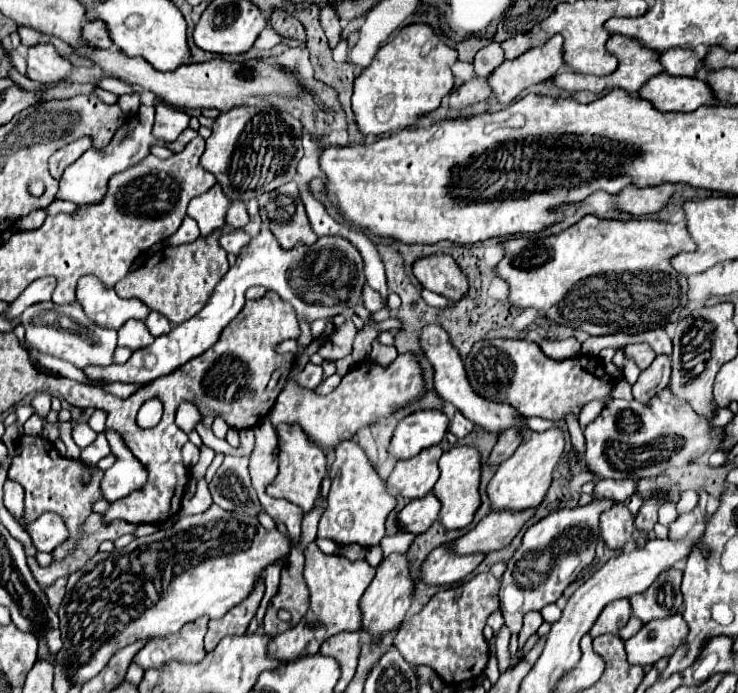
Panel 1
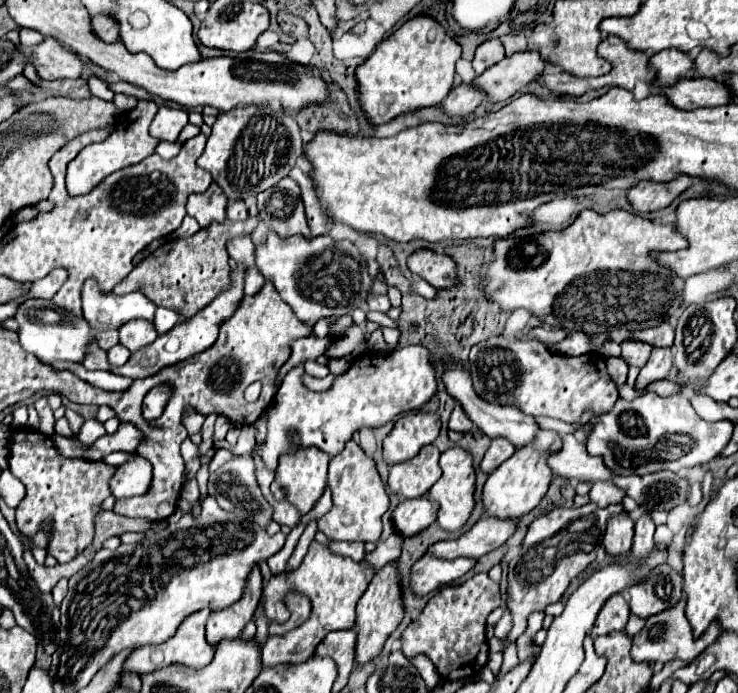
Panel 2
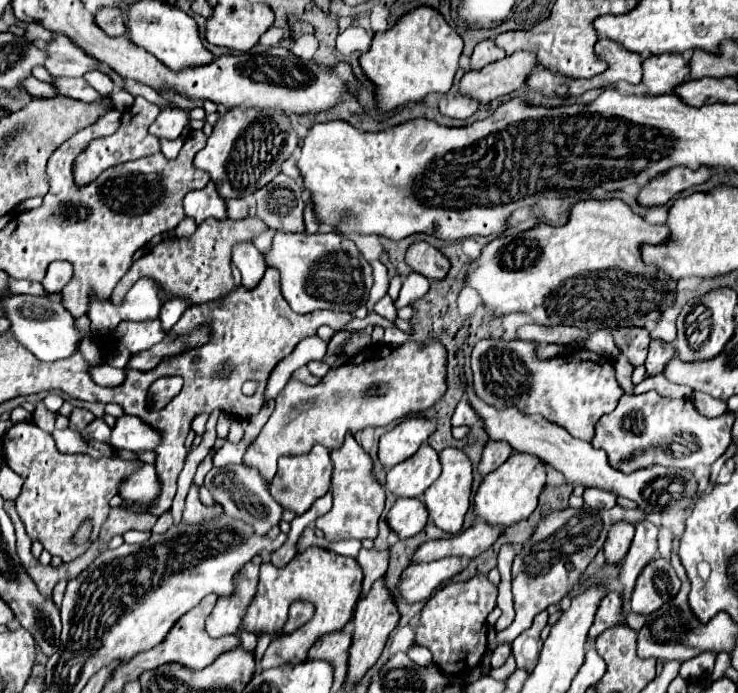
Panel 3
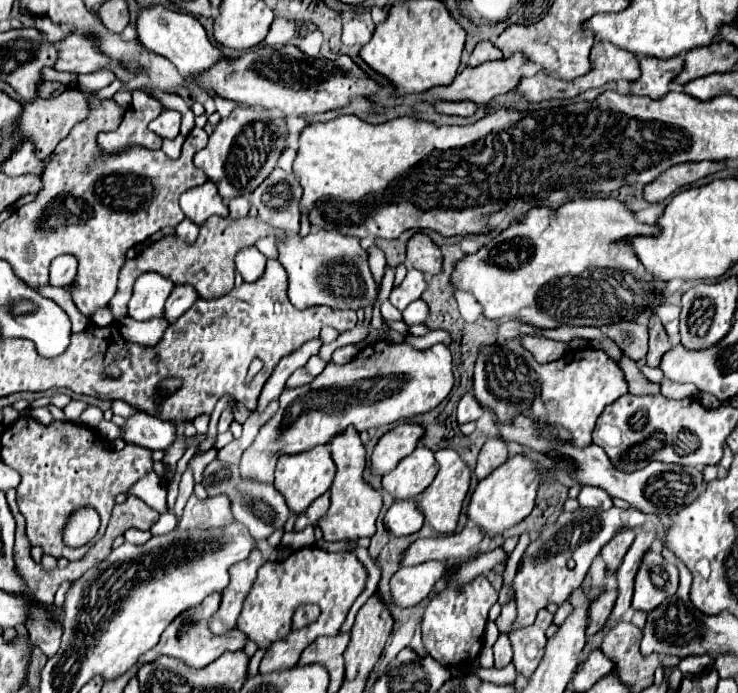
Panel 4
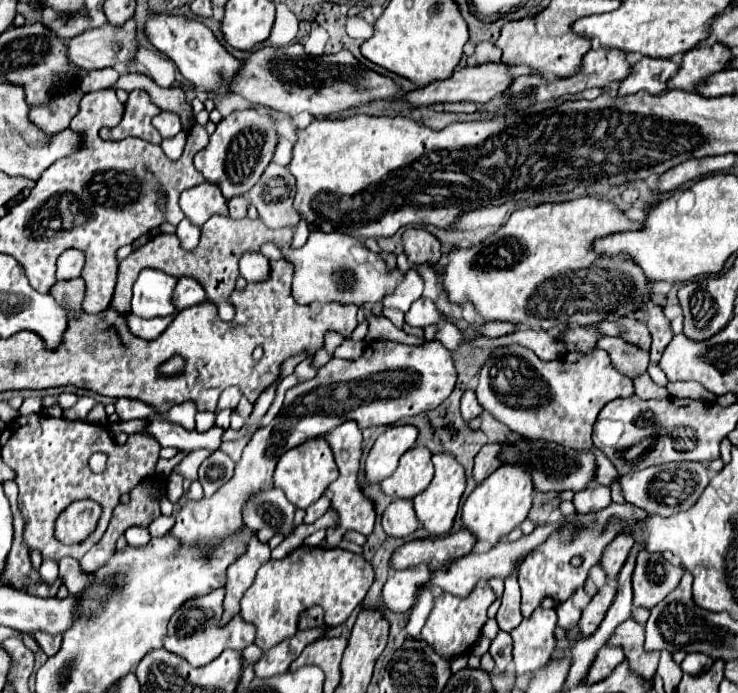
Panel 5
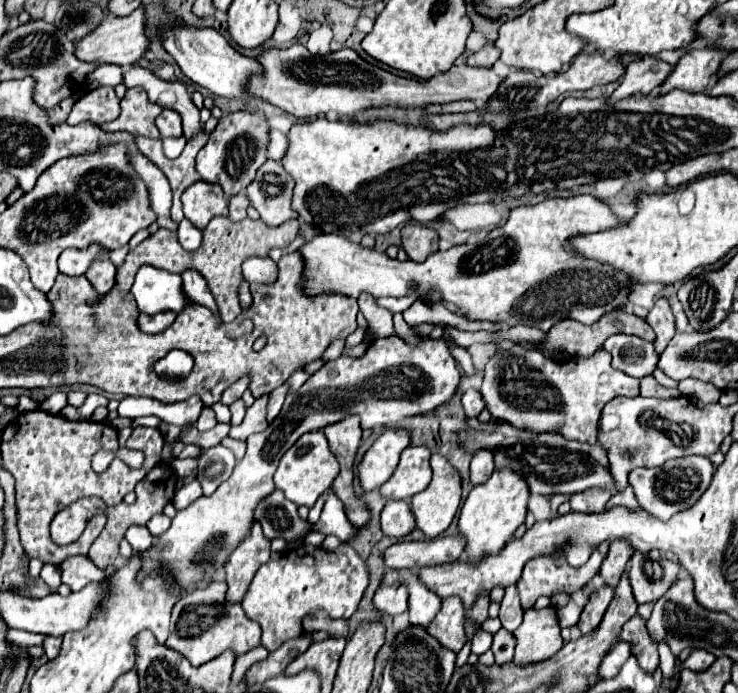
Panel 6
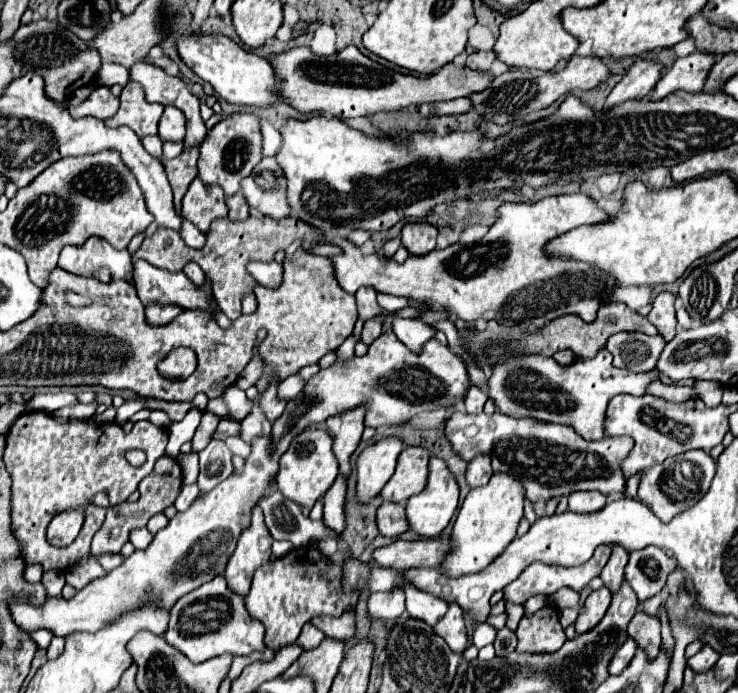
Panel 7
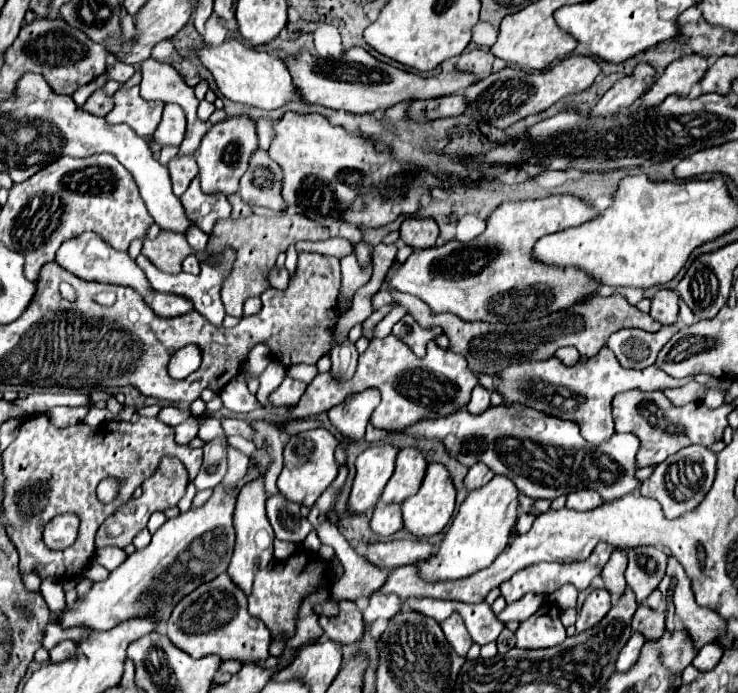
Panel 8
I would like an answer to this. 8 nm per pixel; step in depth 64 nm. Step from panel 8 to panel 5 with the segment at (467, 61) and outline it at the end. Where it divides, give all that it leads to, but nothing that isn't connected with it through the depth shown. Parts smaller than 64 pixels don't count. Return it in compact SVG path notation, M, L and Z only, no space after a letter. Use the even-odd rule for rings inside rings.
M480 42L474 50L474 54L468 58L470 66L478 66L478 64L486 64L486 62L500 62L500 50L492 44L492 42Z

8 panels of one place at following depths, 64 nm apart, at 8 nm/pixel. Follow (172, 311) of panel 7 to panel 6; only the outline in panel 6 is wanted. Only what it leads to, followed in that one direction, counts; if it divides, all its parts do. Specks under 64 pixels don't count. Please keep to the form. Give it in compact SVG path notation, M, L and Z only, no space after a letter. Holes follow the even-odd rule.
M160 312L160 314L154 314L154 316L146 316L146 314L140 314L138 316L138 328L146 334L158 334L162 330L166 330L172 322L174 322L176 314L172 312Z

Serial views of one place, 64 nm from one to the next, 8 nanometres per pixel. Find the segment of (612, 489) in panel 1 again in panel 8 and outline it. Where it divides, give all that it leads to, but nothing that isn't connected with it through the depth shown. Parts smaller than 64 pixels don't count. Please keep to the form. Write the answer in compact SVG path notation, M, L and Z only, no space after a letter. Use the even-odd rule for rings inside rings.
M572 492L568 494L568 502L566 502L566 508L570 510L592 510L596 506L600 506L604 500L600 500L600 494L598 492Z

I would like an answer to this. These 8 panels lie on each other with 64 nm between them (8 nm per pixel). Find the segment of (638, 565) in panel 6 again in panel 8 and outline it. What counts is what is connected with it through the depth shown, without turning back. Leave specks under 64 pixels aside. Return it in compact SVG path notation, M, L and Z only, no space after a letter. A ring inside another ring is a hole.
M642 546L628 550L628 568L626 582L636 592L636 600L646 600L660 584L666 574L668 554L660 548Z

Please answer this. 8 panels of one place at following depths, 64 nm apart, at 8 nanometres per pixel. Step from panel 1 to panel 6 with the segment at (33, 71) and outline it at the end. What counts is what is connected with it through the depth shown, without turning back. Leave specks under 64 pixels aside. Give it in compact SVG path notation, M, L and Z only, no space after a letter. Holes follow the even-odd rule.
M136 8L130 16L106 18L96 30L88 36L76 40L76 58L86 60L88 64L118 64L132 66L140 60L144 50L148 48L148 38L144 34L144 8Z

